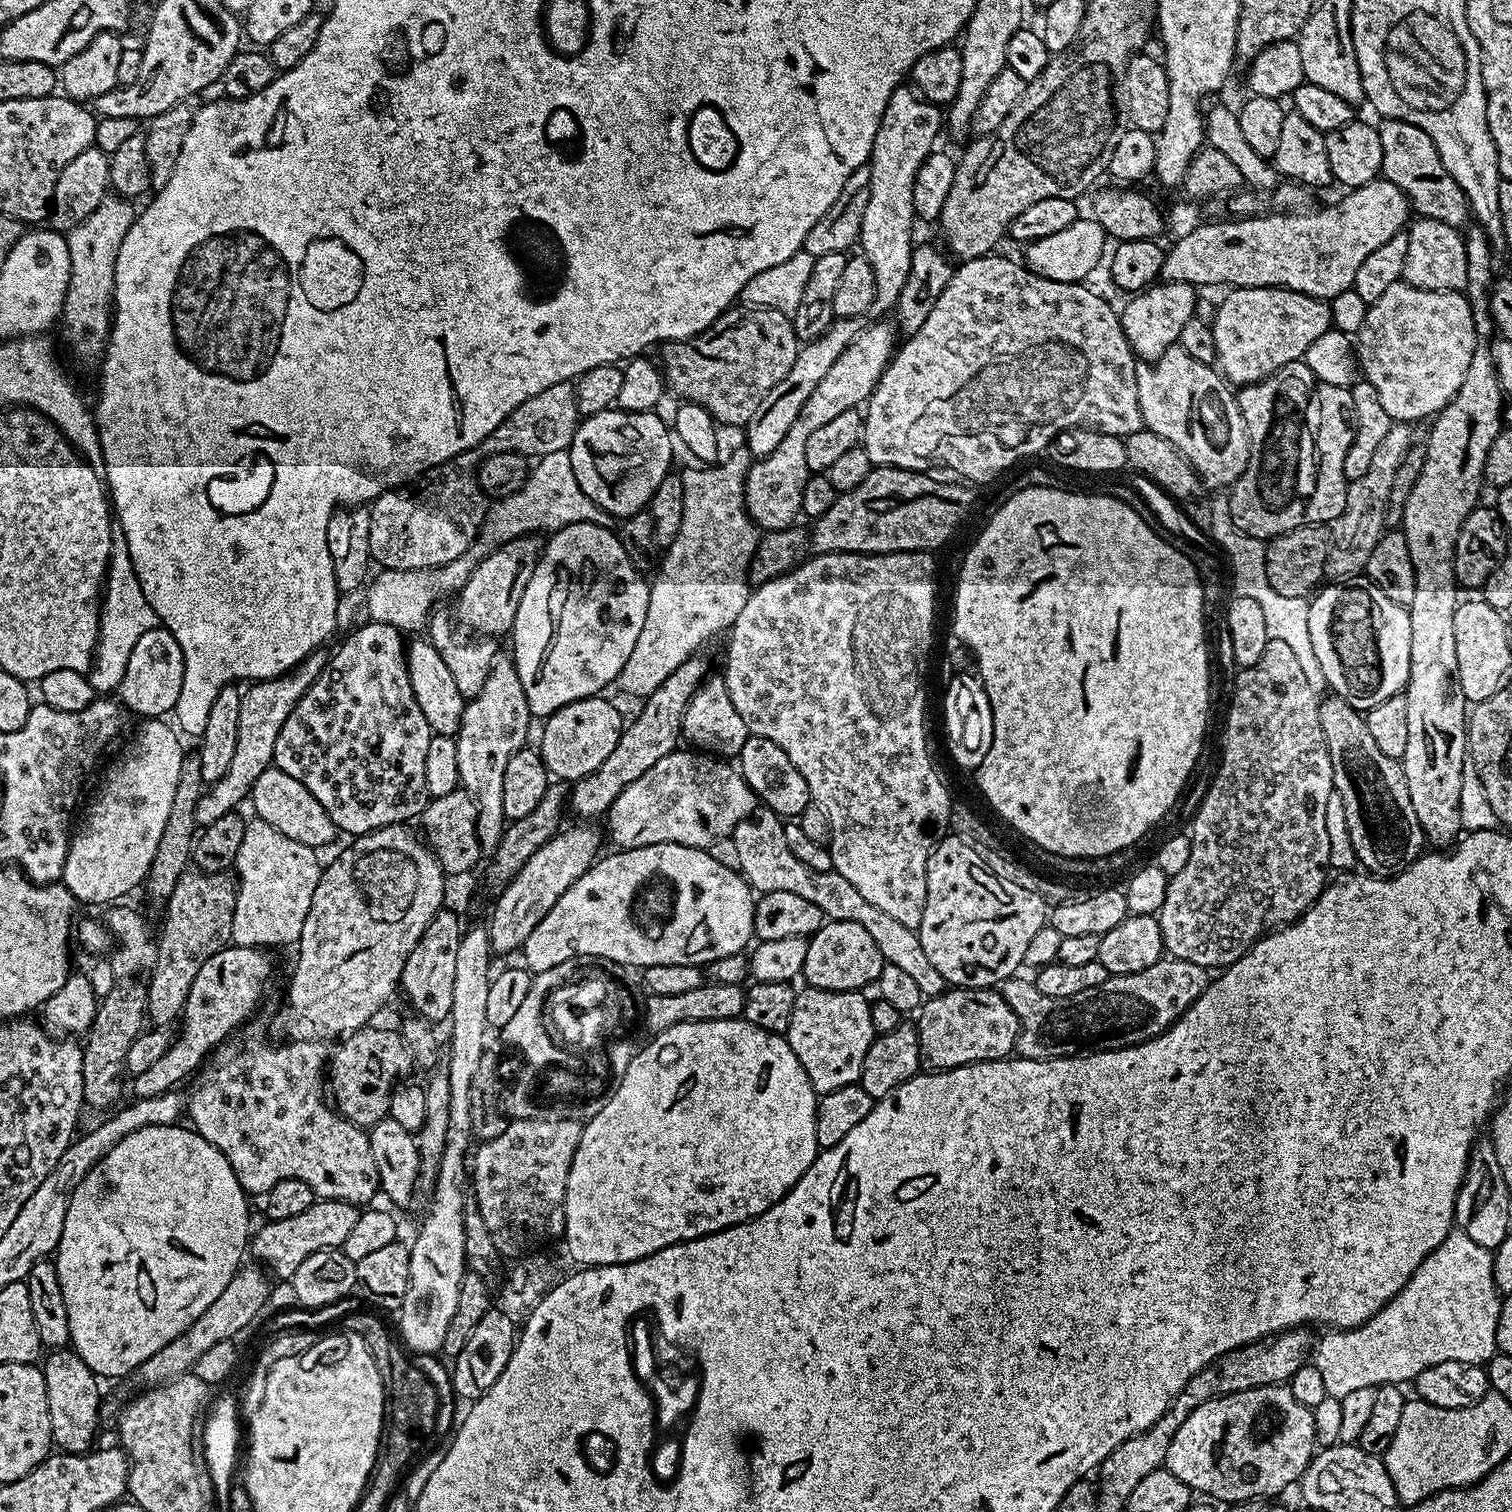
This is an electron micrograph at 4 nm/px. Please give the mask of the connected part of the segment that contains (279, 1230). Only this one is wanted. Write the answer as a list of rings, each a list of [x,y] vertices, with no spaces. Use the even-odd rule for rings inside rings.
[[[317,1199],[302,1214],[295,1218],[282,1218],[261,1223],[261,1228],[255,1229],[250,1240],[250,1252],[257,1256],[259,1263],[273,1277],[276,1276],[284,1282],[291,1281],[294,1270],[310,1258],[310,1254],[318,1254],[327,1248],[343,1249],[346,1237],[354,1222],[358,1222],[361,1209],[354,1204],[347,1204],[344,1200]],[[276,1275],[276,1276],[275,1276]]]

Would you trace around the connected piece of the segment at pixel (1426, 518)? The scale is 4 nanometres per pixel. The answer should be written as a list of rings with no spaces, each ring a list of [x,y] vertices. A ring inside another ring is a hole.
[[[1484,342],[1477,343],[1470,358],[1470,370],[1466,370],[1466,378],[1462,378],[1462,386],[1431,421],[1433,424],[1426,439],[1422,474],[1418,474],[1414,490],[1410,490],[1404,511],[1402,531],[1410,550],[1410,562],[1414,566],[1414,598],[1407,605],[1410,614],[1410,678],[1402,695],[1406,698],[1406,727],[1410,735],[1406,738],[1406,754],[1402,763],[1406,786],[1410,786],[1410,802],[1414,802],[1414,814],[1418,814],[1425,841],[1440,850],[1447,849],[1461,835],[1460,795],[1464,792],[1464,760],[1466,764],[1468,751],[1466,701],[1456,677],[1458,641],[1454,639],[1454,614],[1458,603],[1458,585],[1454,570],[1454,550],[1462,522],[1466,522],[1472,509],[1477,507],[1479,490],[1484,484],[1486,454],[1494,438],[1498,438],[1502,431],[1500,419],[1504,416],[1504,403],[1506,397],[1500,388],[1493,349],[1489,345],[1487,348]]]

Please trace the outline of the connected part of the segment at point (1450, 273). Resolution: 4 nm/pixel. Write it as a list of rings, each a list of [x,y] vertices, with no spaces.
[[[1416,218],[1407,229],[1406,266],[1403,283],[1435,292],[1459,292],[1467,289],[1466,246],[1461,229],[1446,226],[1434,218]]]

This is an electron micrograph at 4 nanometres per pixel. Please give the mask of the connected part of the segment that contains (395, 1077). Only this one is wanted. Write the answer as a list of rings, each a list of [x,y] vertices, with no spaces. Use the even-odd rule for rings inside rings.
[[[365,1026],[357,1032],[347,1033],[337,1043],[341,1044],[331,1049],[326,1069],[326,1088],[336,1111],[351,1124],[365,1130],[388,1116],[393,1088],[414,1068],[412,1054],[403,1035],[397,1029],[395,1032],[392,1028],[376,1027]]]

